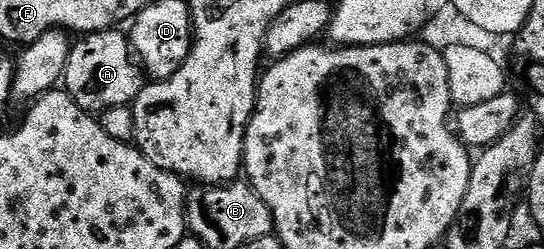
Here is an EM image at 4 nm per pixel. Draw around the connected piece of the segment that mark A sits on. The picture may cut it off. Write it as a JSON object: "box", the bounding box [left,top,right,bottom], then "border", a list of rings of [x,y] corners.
{"box":[62,30,146,113],"border":[[[123,30],[95,31],[71,44],[62,80],[63,90],[89,113],[103,113],[106,109],[127,107],[136,102],[138,93],[146,86],[146,76],[134,58],[132,44]]]}

